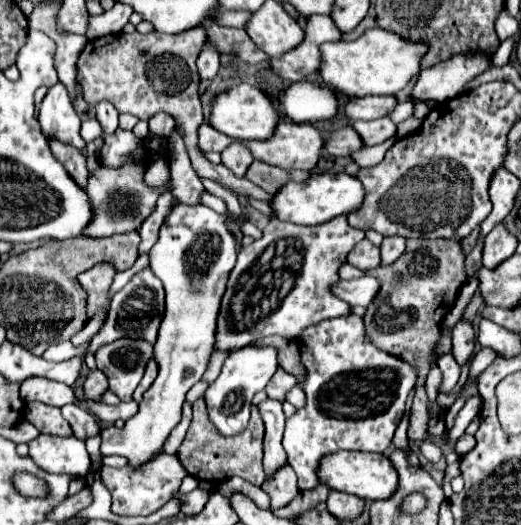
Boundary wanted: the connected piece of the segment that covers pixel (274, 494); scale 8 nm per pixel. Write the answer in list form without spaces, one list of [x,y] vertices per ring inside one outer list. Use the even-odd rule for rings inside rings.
[[[284,465],[262,485],[262,489],[270,495],[272,509],[286,507],[298,495],[296,473],[290,469],[290,465]]]

